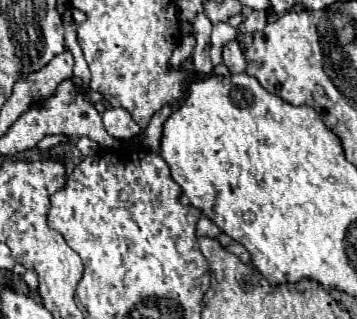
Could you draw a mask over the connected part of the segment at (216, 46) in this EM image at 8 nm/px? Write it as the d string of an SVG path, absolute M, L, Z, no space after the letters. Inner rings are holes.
M217 23L213 25L213 33L211 33L211 61L213 63L221 63L221 53L223 53L223 47L233 41L237 35L237 29L231 27L229 23Z

